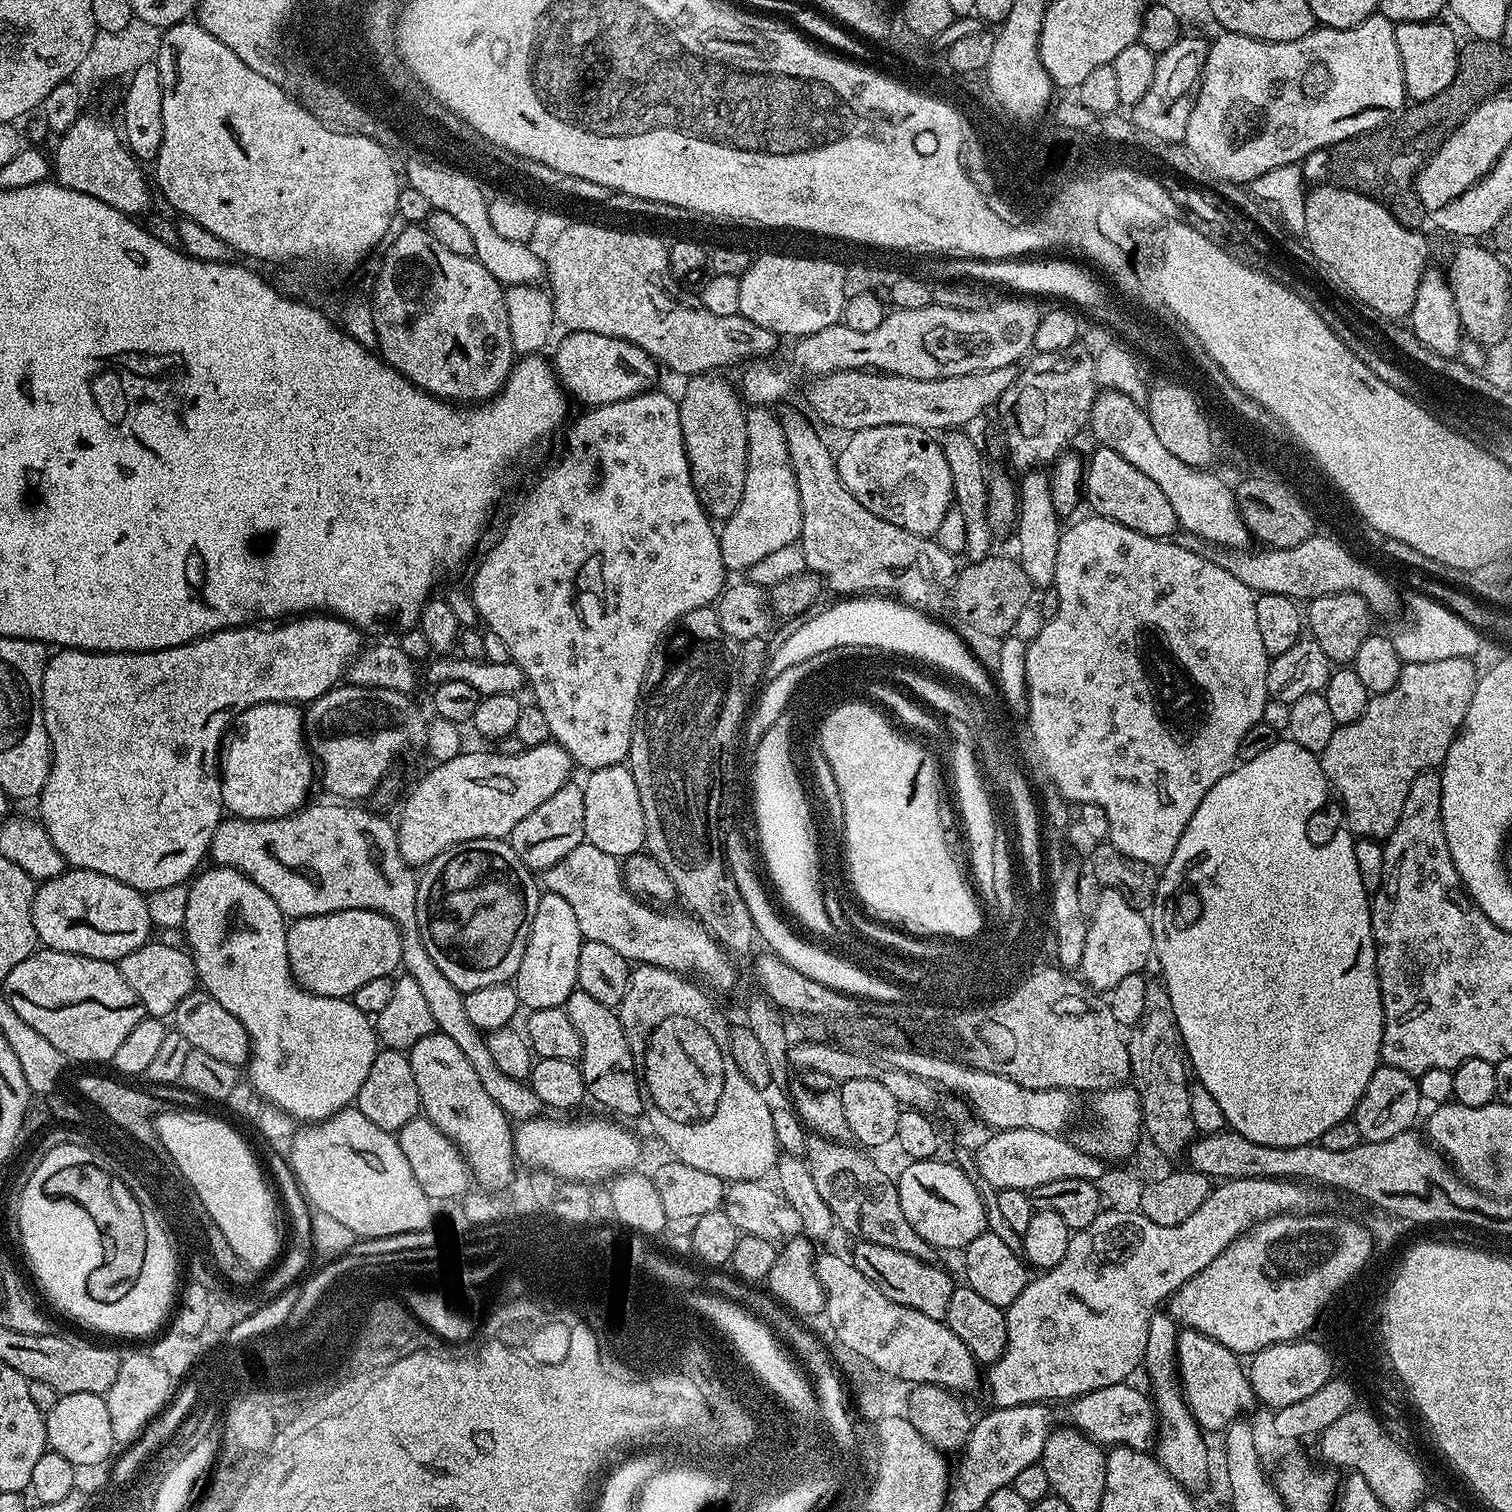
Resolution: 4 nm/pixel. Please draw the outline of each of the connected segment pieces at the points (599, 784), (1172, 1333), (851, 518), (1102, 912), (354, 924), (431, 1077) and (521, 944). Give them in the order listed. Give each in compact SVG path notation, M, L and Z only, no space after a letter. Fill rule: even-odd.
M622 763L591 769L587 776L588 781L583 781L582 784L584 801L586 802L585 841L598 846L598 850L602 850L602 854L610 854L617 858L637 855L644 848L646 822L642 814L642 798L638 798L638 786L634 786L634 774L628 768L627 763Z
M1157 1310L1148 1323L1148 1337L1146 1338L1146 1350L1144 1351L1143 1367L1148 1368L1148 1380L1152 1383L1150 1396L1154 1401L1156 1419L1158 1421L1158 1435L1154 1441L1154 1455L1156 1461L1168 1473L1185 1488L1189 1494L1205 1491L1208 1488L1208 1447L1204 1441L1205 1433L1199 1424L1192 1417L1192 1411L1188 1408L1188 1403L1184 1401L1184 1393L1178 1383L1178 1365L1176 1363L1176 1337L1178 1335L1178 1325L1167 1311Z
M788 408L784 413L781 411L778 417L782 430L785 432L785 444L788 447L789 458L792 460L793 474L797 480L798 498L801 499L801 534L798 543L802 553L805 554L807 571L817 574L828 588L832 587L834 591L840 592L836 594L875 594L880 598L895 598L899 603L906 604L910 608L923 610L928 614L937 614L936 612L942 611L943 608L947 609L950 604L952 586L958 575L957 557L951 552L942 550L942 546L938 546L935 539L919 536L918 534L910 534L910 530L902 530L902 526L894 526L894 522L886 522L878 514L870 514L870 510L866 510L866 506L862 506L862 502L858 502L858 498L854 498L854 494L850 494L850 490L846 490L846 486L838 474L836 456L834 452L828 449L827 442L820 437L819 430L815 428L817 425L811 419L808 421L796 408Z
M1100 888L1100 897L1087 921L1087 932L1082 946L1079 975L1089 988L1100 994L1112 991L1122 978L1135 972L1143 973L1148 960L1153 959L1152 926L1149 917L1125 898L1119 888Z
M351 908L350 910L338 910L330 914L322 914L321 916L302 916L293 919L287 925L288 933L286 934L286 950L288 951L288 961L292 967L292 977L296 979L300 987L305 988L307 992L313 992L315 996L342 996L351 998L356 993L358 986L366 986L366 982L374 982L374 978L382 978L383 976L392 976L395 968L398 969L402 964L402 938L400 937L400 928L390 919L380 912L372 912L369 908Z
M437 1030L426 1038L418 1038L407 1058L410 1070L414 1070L423 1115L434 1122L446 1138L455 1142L468 1163L468 1171L475 1183L484 1190L500 1190L496 1188L510 1183L512 1171L518 1168L516 1147L512 1145L513 1121L508 1119L498 1102L486 1094L466 1054L462 1054L461 1048L451 1038L446 1038L446 1034Z
M507 839L471 840L470 842L450 846L442 854L438 854L432 859L418 876L416 913L418 914L418 926L420 927L420 937L424 943L424 949L430 954L430 958L434 958L438 970L442 970L442 974L446 974L446 978L450 978L450 982L454 982L454 986L458 986L458 990L462 993L470 990L482 990L482 986L507 984L515 977L518 966L522 962L522 954L526 950L526 942L534 922L534 910L538 910L541 895L542 892L538 887L537 877L522 863L518 858L518 854L514 854L512 845Z

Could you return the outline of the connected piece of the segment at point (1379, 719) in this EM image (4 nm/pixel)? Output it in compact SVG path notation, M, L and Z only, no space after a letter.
M1466 657L1445 658L1441 661L1432 662L1414 662L1413 664L1405 663L1398 674L1398 682L1394 682L1394 690L1386 690L1386 694L1381 696L1372 696L1369 699L1366 710L1358 722L1341 724L1336 727L1334 734L1330 734L1330 742L1326 742L1326 750L1319 753L1320 764L1324 767L1324 776L1328 779L1331 791L1340 795L1340 800L1344 803L1344 820L1349 832L1353 837L1368 837L1372 840L1383 841L1398 826L1398 818L1402 814L1402 806L1406 802L1406 794L1410 794L1410 782L1418 778L1418 774L1425 770L1436 770L1443 765L1446 754L1450 746L1456 741L1460 727L1464 725L1466 710L1470 710L1470 698L1474 698L1474 690L1478 679L1478 671L1472 665L1473 661Z

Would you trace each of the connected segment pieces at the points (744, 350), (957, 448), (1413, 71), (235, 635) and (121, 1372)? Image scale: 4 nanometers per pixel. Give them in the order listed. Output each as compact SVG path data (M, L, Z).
M573 227L571 231L564 232L557 240L555 247L552 248L551 265L546 269L546 284L550 289L552 305L556 311L556 319L561 325L565 324L565 329L568 332L589 332L590 334L606 334L610 338L622 338L626 342L646 350L646 354L650 354L656 359L657 365L664 367L665 364L670 371L677 372L678 375L684 376L683 378L708 374L713 370L724 370L720 368L726 367L727 364L740 366L745 362L771 357L773 355L771 352L775 350L776 343L778 343L776 333L766 330L754 322L750 322L750 318L741 315L722 318L718 314L710 314L710 310L706 310L706 306L700 304L699 295L692 293L691 296L690 293L683 292L680 289L683 287L678 283L676 277L673 276L668 265L668 244L665 241L649 235L627 235L624 233L623 227L605 231L600 231L598 228Z
M948 430L943 433L944 440L939 441L944 451L946 462L950 466L952 479L952 495L954 506L962 510L962 518L966 518L966 542L963 555L969 556L969 561L984 560L993 551L992 536L994 529L988 525L988 485L990 472L984 469L984 456L980 448L967 436L964 430Z
M1435 19L1396 24L1394 42L1398 42L1398 58L1401 59L1404 90L1409 101L1434 98L1434 94L1442 94L1442 90L1454 82L1458 43L1451 26L1440 23L1439 19Z
M304 614L299 618L277 624L280 624L277 628L260 628L264 626L227 628L221 632L212 632L209 636L202 636L198 640L191 640L189 644L157 652L83 652L77 648L66 648L53 651L49 655L48 665L42 678L42 710L48 741L52 747L52 769L46 786L38 797L40 803L38 819L43 824L46 834L50 834L54 846L58 846L58 852L62 854L65 865L94 870L98 874L118 878L118 882L126 882L126 886L134 886L134 890L145 894L163 890L168 886L178 886L193 879L194 873L205 863L203 860L209 855L214 834L226 816L220 789L221 773L218 771L218 757L221 755L222 741L230 725L248 708L259 704L270 702L297 706L311 704L319 696L341 683L342 677L348 671L348 665L362 651L361 629L346 623L339 616Z
M149 1353L125 1355L121 1361L114 1385L104 1394L110 1417L113 1441L121 1446L135 1442L156 1416L162 1412L172 1396L172 1377L166 1374Z

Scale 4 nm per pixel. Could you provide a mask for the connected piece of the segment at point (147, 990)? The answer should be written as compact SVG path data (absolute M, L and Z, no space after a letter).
M149 942L134 950L134 954L126 954L118 961L122 978L130 985L130 990L138 994L138 1002L145 1013L157 1018L168 1018L175 1013L178 1002L186 998L186 994L197 991L196 967L191 955L183 947L175 948L159 942Z

